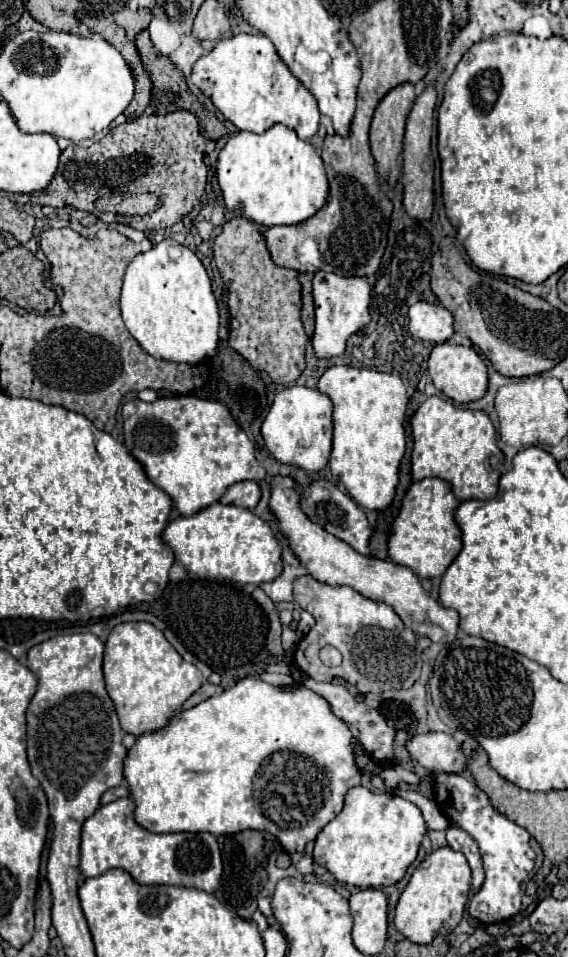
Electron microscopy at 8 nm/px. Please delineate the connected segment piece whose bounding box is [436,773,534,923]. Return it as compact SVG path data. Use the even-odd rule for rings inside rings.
M448 773L436 775L436 803L444 811L444 815L452 823L462 825L462 829L470 833L480 847L486 877L480 891L472 897L468 913L482 923L500 923L514 917L520 911L522 881L528 879L534 867L534 851L528 845L530 841L528 831L510 821L508 817L500 815L490 805L486 793L462 775L448 775Z

